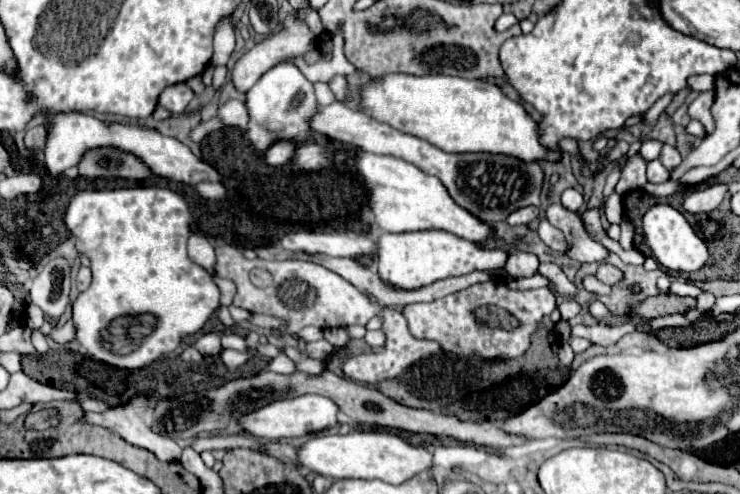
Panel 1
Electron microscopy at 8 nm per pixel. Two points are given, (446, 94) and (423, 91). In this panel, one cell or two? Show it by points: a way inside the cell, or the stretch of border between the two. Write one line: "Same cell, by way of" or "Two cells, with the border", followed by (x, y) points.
Same cell, by way of (433, 96)

